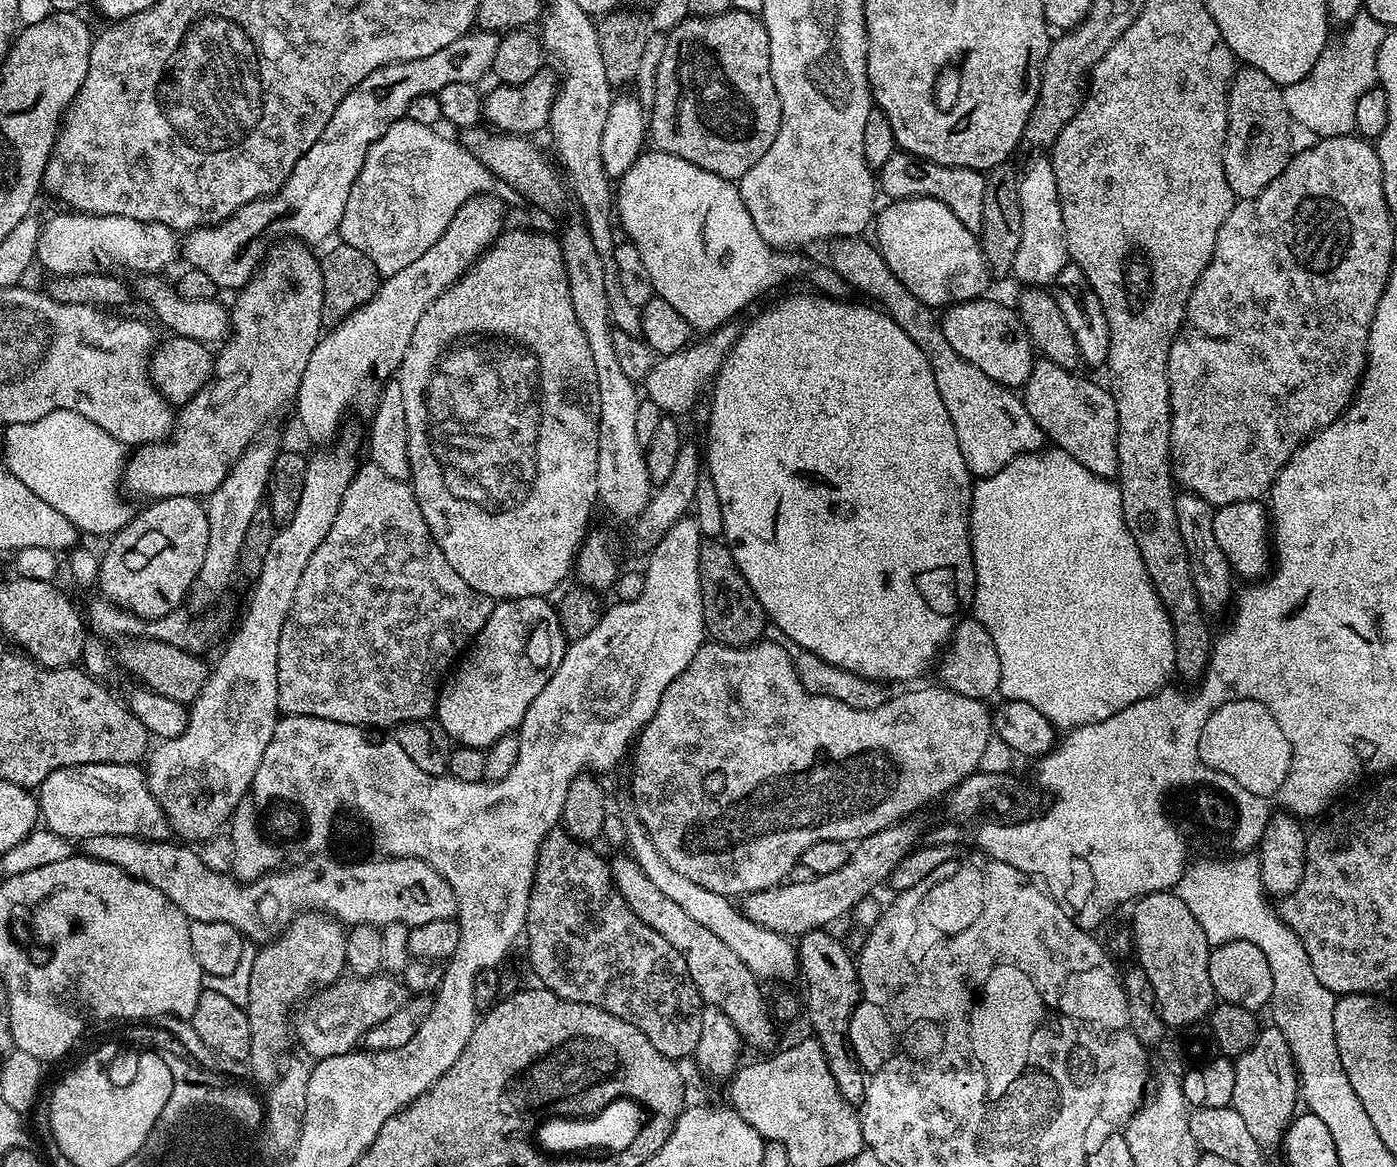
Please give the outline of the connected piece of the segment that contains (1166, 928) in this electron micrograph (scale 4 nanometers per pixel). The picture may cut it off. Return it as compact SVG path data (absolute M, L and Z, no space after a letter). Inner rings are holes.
M1175 891L1152 892L1148 896L1141 896L1135 901L1132 912L1132 928L1130 935L1134 941L1134 956L1140 959L1139 971L1144 973L1144 978L1152 988L1156 999L1156 1011L1164 1019L1169 1029L1187 1029L1196 1026L1200 1019L1211 1013L1218 997L1214 986L1210 986L1210 958L1208 957L1210 945L1202 926L1198 926L1198 918L1190 914L1186 902L1176 895Z

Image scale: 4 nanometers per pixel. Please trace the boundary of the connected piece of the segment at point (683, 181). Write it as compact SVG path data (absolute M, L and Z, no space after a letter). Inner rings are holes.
M655 150L642 151L637 160L626 170L624 176L621 176L615 185L614 212L618 217L619 227L621 224L624 227L625 234L628 235L625 237L636 247L638 254L642 256L642 263L646 266L646 274L650 274L653 293L661 296L666 302L670 302L670 306L674 306L674 310L678 310L678 314L682 314L682 318L686 318L686 322L692 327L693 333L696 334L715 332L722 325L735 321L737 319L735 316L747 304L754 303L759 296L766 295L771 288L778 287L780 283L788 284L791 280L806 275L812 268L811 262L803 256L805 254L803 251L777 250L768 245L766 238L762 238L762 234L758 234L758 226L754 226L754 218L750 218L750 210L746 210L746 202L742 202L739 187L733 181L724 180L710 170L702 170L702 166L694 166L694 162L686 162L686 158L678 158L674 154L666 154Z

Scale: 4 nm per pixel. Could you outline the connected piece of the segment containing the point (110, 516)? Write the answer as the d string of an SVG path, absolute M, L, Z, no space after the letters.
M55 412L35 422L7 425L3 431L6 471L74 522L81 533L108 538L128 525L134 508L120 501L126 448L106 430L82 414Z

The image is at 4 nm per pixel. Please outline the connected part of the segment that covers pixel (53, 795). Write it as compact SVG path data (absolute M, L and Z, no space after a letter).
M83 764L54 770L39 786L38 803L49 830L73 842L98 834L138 836L141 840L170 836L168 819L148 788L145 773L134 764Z

